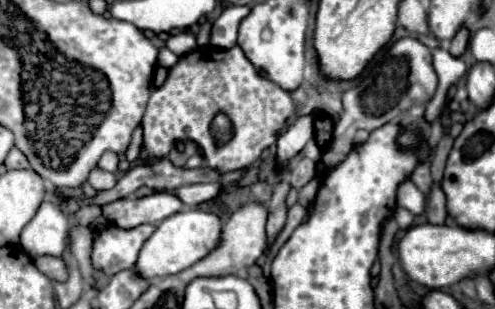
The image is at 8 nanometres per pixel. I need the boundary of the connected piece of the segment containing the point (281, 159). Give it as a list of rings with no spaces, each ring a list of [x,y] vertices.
[[[315,115],[299,117],[289,127],[289,131],[279,135],[279,139],[277,139],[277,163],[279,163],[279,167],[287,165],[287,161],[295,153],[299,153],[309,139],[313,139],[313,121],[315,121]]]

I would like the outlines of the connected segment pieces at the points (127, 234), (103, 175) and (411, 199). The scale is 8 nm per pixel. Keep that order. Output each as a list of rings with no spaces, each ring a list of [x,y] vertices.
[[[113,223],[93,233],[91,263],[95,269],[113,277],[117,271],[133,269],[143,243],[151,237],[155,225],[143,223],[133,229],[121,229]]]
[[[95,167],[95,169],[89,173],[87,181],[89,181],[89,185],[91,185],[93,189],[101,191],[101,189],[111,189],[111,187],[115,187],[117,175],[113,175],[113,173],[109,173],[109,171],[103,171],[103,169]]]
[[[411,181],[401,183],[401,187],[397,189],[397,199],[399,205],[409,209],[413,215],[421,215],[425,211],[425,195]]]

